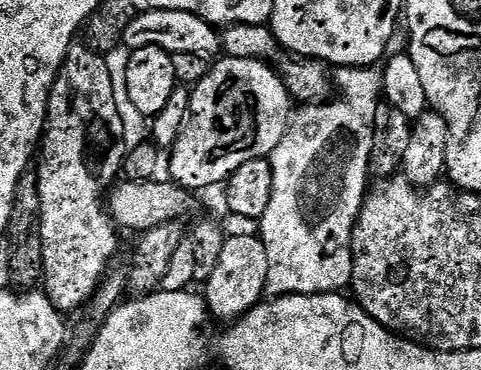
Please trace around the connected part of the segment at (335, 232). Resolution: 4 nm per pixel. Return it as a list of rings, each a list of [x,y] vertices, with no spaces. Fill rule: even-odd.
[[[340,68],[334,82],[344,95],[340,102],[329,100],[304,104],[291,115],[288,131],[270,155],[274,192],[270,208],[258,219],[258,237],[266,248],[267,293],[272,298],[285,294],[331,294],[352,285],[352,233],[370,189],[376,113],[382,101],[381,71],[376,68]]]

